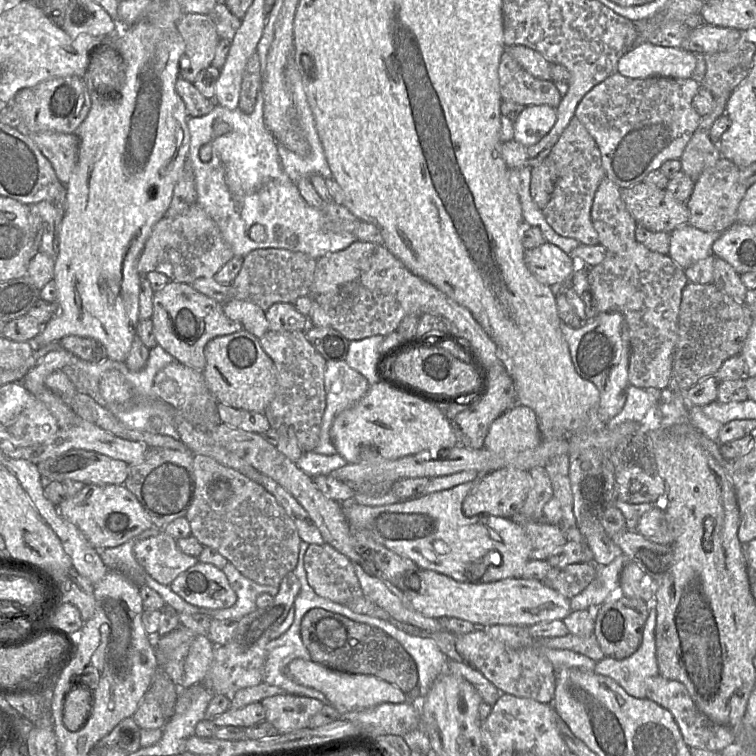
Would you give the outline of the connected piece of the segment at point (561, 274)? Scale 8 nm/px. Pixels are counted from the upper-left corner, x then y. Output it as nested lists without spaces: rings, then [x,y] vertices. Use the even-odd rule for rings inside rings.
[[[548,242],[525,250],[524,261],[535,278],[548,286],[555,284],[568,286],[570,277],[575,271],[571,255]]]

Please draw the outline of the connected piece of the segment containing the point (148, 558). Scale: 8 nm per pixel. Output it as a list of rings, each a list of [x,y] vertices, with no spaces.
[[[160,530],[147,539],[134,543],[134,557],[158,583],[169,586],[174,579],[198,563],[198,558],[184,554],[174,538]]]

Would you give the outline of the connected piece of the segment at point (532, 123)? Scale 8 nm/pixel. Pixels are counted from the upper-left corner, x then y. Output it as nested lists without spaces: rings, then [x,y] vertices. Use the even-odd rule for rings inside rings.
[[[526,106],[514,121],[514,140],[524,146],[532,146],[549,133],[556,120],[556,109],[551,106]]]

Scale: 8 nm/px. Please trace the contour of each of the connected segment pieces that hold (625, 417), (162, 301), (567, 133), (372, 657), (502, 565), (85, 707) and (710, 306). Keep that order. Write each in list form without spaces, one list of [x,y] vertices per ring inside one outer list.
[[[634,385],[627,388],[626,402],[622,410],[606,424],[607,428],[615,428],[625,422],[651,421],[655,410],[663,400],[663,392],[655,389],[641,389]]]
[[[169,281],[164,288],[154,292],[152,323],[157,343],[178,362],[203,372],[205,367],[204,349],[213,338],[238,332],[243,325],[225,315],[222,303],[196,291],[190,284]]]
[[[575,116],[552,147],[548,158],[556,169],[557,179],[551,197],[542,209],[546,221],[559,235],[576,239],[581,245],[599,244],[598,233],[591,220],[591,207],[606,173],[595,140]]]
[[[313,608],[304,615],[300,633],[311,661],[317,664],[336,671],[377,677],[395,685],[405,694],[418,684],[418,669],[414,659],[397,640],[379,628],[322,608]]]
[[[470,481],[448,490],[425,494],[385,506],[364,506],[354,501],[341,503],[342,511],[352,527],[365,532],[390,551],[410,559],[419,569],[432,570],[458,582],[489,583],[521,577],[532,550],[529,536],[520,522],[510,518],[487,514],[464,516],[462,503],[473,487],[474,481]]]
[[[80,685],[72,689],[64,701],[62,721],[70,731],[79,730],[88,718],[93,705],[89,687]]]
[[[688,282],[682,290],[678,316],[678,342],[672,363],[672,391],[686,393],[700,380],[715,375],[726,359],[741,354],[751,322],[748,303],[734,300],[713,283]]]

